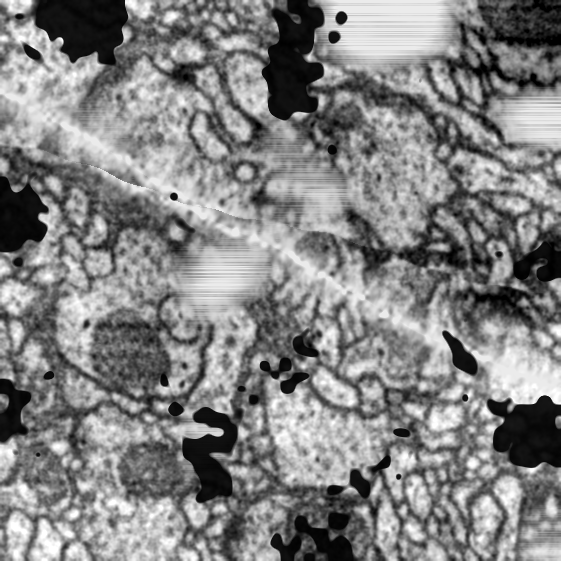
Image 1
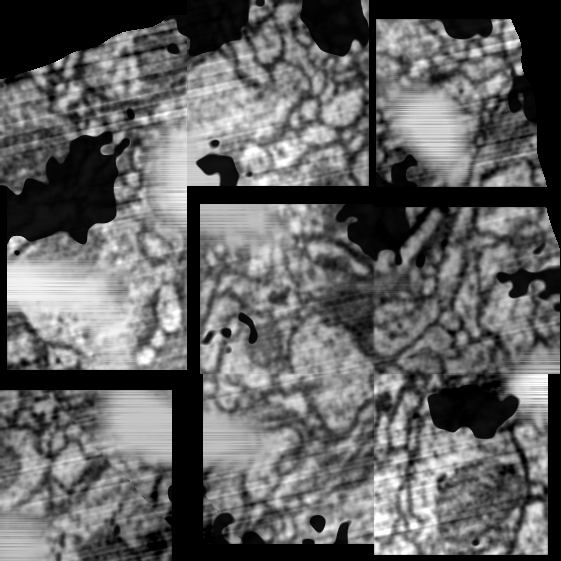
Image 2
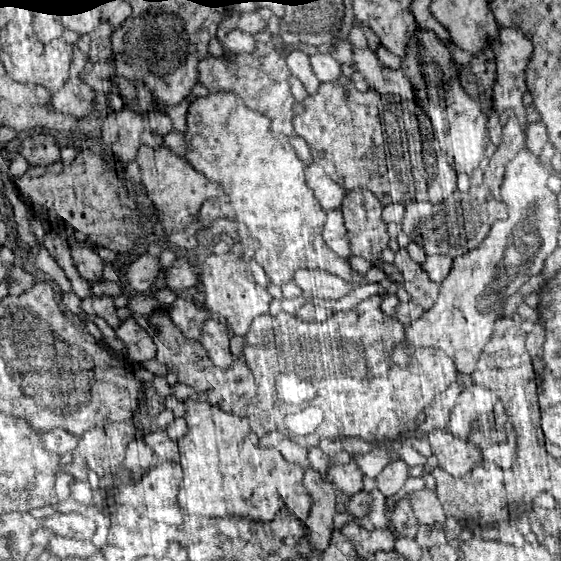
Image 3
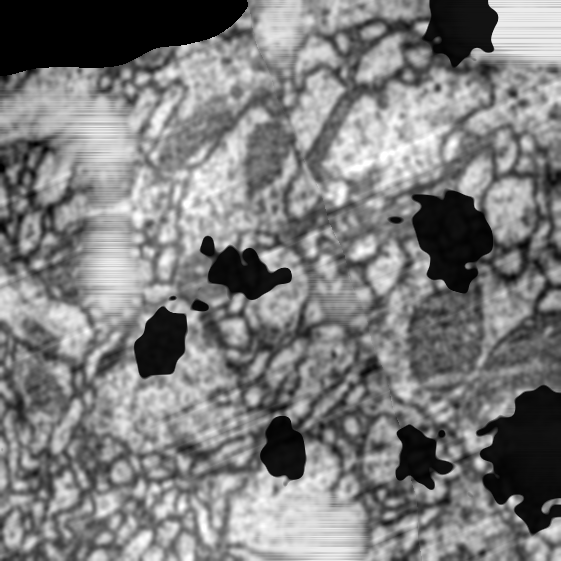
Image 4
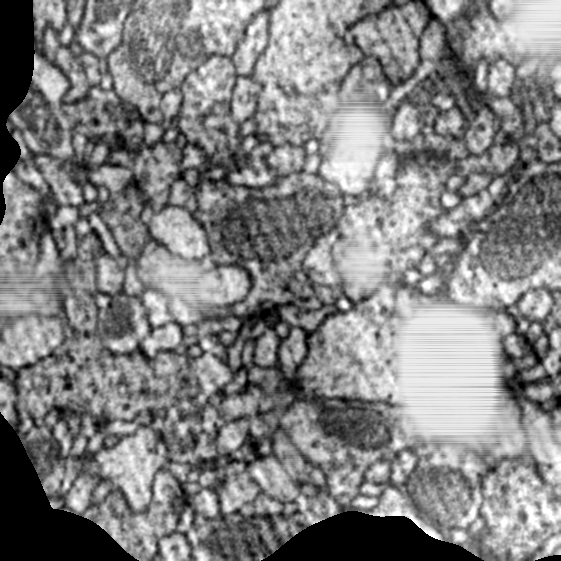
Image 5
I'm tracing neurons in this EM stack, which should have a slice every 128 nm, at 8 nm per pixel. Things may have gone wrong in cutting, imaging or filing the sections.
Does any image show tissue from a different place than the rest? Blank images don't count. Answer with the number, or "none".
none

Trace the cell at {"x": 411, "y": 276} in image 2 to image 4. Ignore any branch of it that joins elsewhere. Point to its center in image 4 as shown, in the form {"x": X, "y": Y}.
{"x": 31, "y": 231}

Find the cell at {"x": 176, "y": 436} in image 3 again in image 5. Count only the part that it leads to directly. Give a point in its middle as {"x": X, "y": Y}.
{"x": 406, "y": 303}

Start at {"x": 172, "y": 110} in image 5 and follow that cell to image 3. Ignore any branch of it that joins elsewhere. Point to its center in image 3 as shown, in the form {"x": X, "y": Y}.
{"x": 395, "y": 213}

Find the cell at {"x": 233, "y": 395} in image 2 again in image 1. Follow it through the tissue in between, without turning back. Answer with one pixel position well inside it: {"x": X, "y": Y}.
{"x": 278, "y": 187}

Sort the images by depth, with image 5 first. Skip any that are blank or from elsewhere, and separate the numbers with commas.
5, 3, 4, 1, 2

